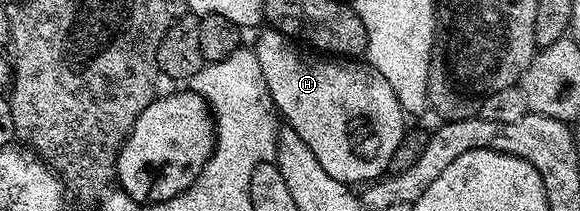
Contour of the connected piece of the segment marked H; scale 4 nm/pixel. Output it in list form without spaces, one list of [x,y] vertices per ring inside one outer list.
[[[264,26],[256,34],[254,51],[264,84],[268,87],[268,99],[283,123],[293,128],[298,138],[302,138],[302,142],[314,150],[314,158],[318,158],[322,170],[326,170],[330,178],[338,178],[349,186],[381,179],[388,172],[388,163],[394,158],[394,150],[398,150],[398,142],[402,142],[406,131],[406,113],[390,82],[386,82],[386,78],[382,78],[382,74],[378,74],[378,70],[374,70],[367,62],[356,58],[329,58],[324,54],[313,54],[276,28]]]

